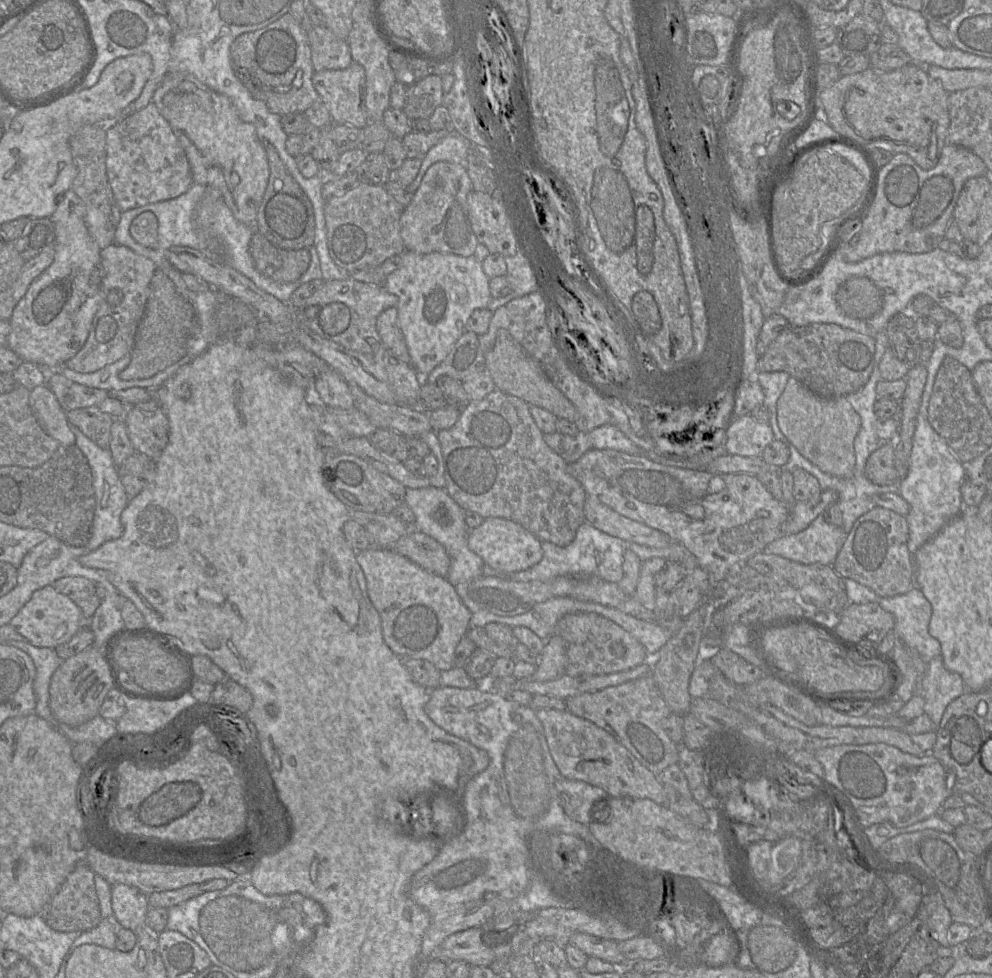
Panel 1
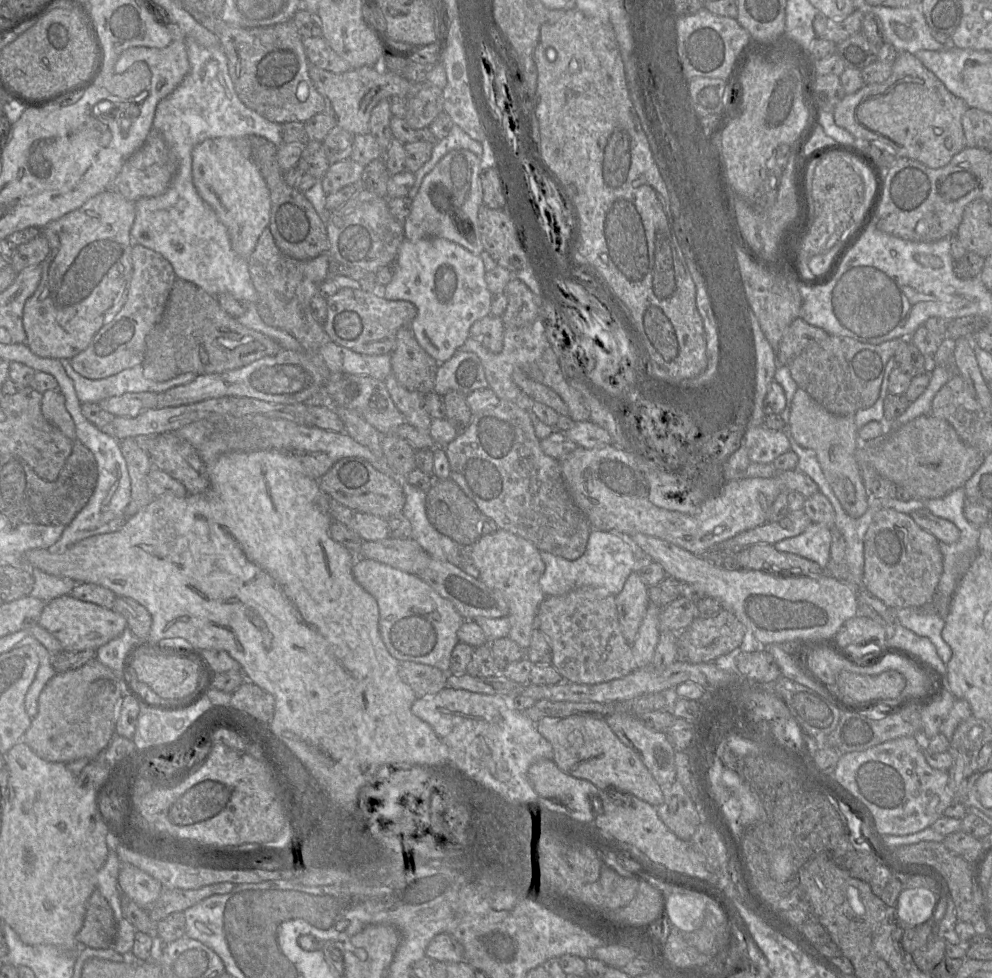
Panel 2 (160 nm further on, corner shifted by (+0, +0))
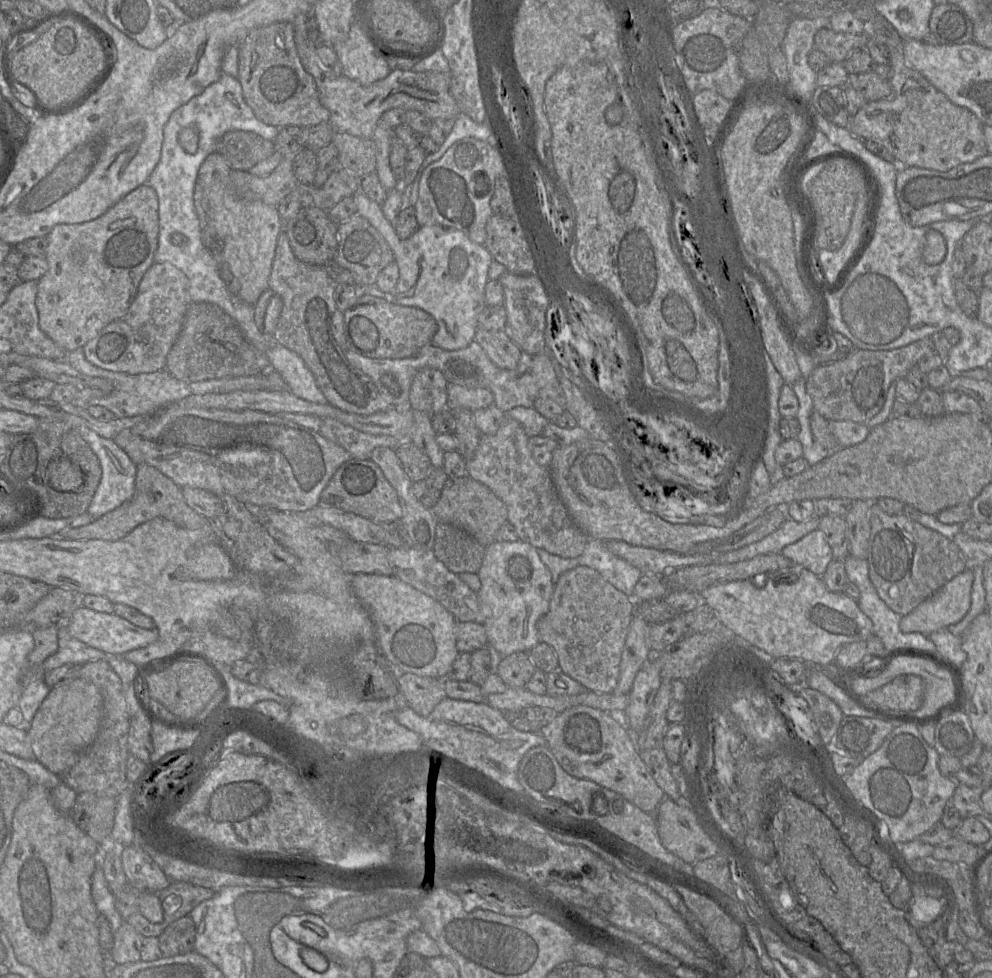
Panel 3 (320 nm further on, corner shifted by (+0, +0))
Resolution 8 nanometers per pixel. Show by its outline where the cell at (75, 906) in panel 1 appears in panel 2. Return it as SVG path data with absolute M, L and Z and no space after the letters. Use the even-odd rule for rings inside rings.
M96 888L86 903L83 925L76 937L78 944L95 949L110 948L117 923L110 904Z

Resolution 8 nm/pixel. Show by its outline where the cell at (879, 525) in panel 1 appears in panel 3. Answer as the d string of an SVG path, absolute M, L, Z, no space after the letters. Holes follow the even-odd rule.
M876 502L870 503L869 577L887 606L901 616L906 616L965 571L968 560L952 540L939 532L911 520L903 513L889 515Z

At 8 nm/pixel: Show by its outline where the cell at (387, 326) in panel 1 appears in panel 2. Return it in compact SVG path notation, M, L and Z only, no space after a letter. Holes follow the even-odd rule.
M410 327L397 331L390 356L392 373L403 387L424 395L434 391L439 363L418 344Z

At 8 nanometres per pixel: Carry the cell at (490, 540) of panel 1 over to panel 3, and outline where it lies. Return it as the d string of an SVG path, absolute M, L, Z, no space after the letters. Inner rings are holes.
M495 540L485 548L477 575L481 583L477 594L486 617L483 626L487 643L502 657L529 652L540 642L537 624L549 610L554 589L551 573L540 560L537 549L521 540Z

